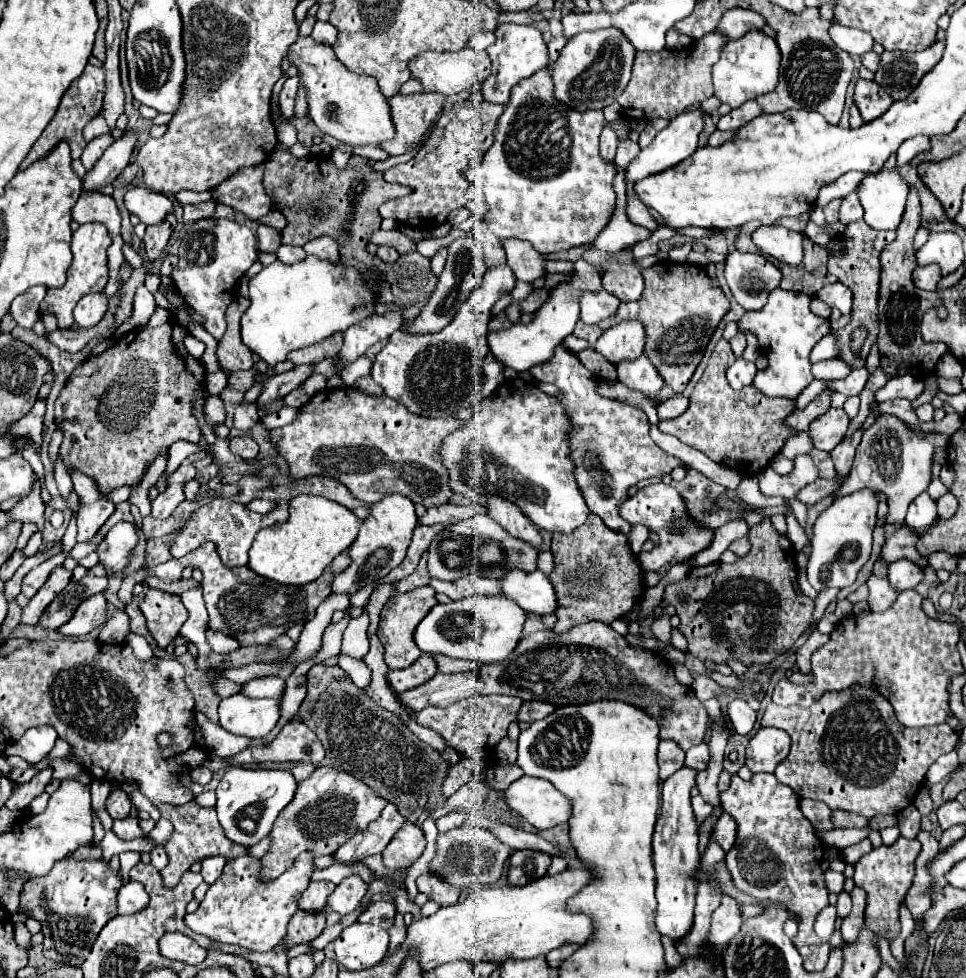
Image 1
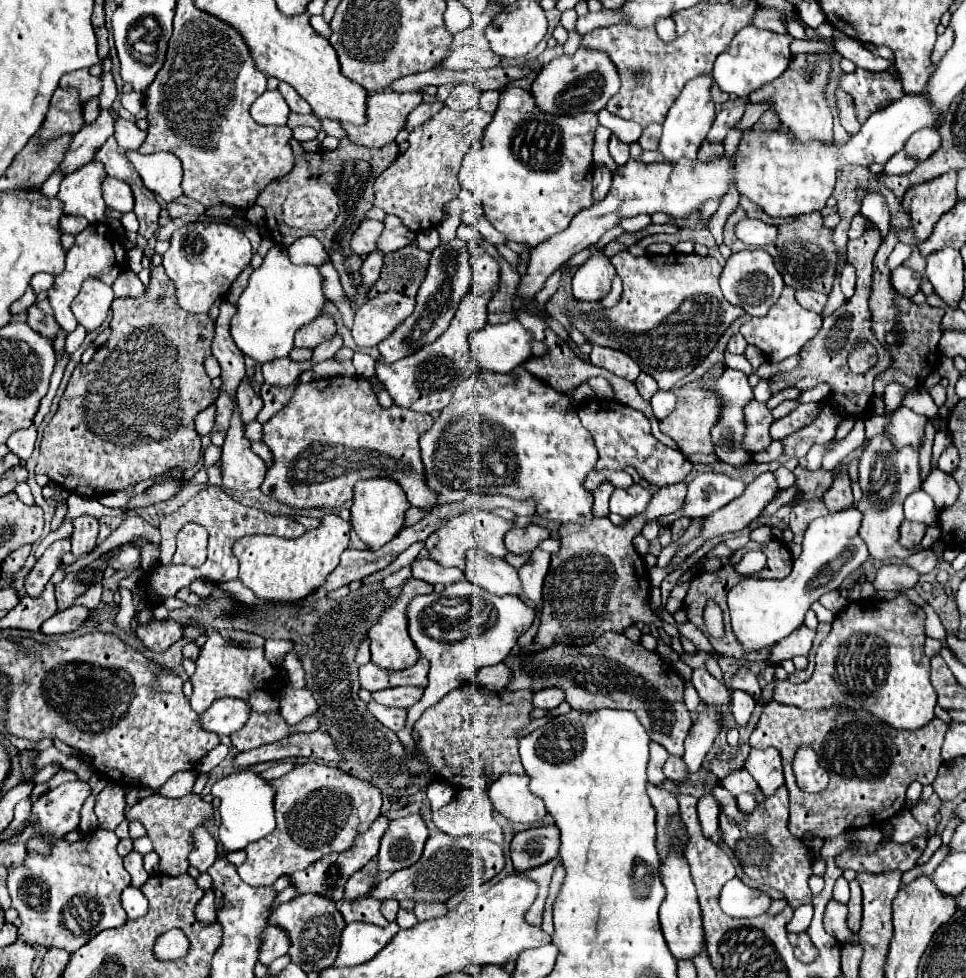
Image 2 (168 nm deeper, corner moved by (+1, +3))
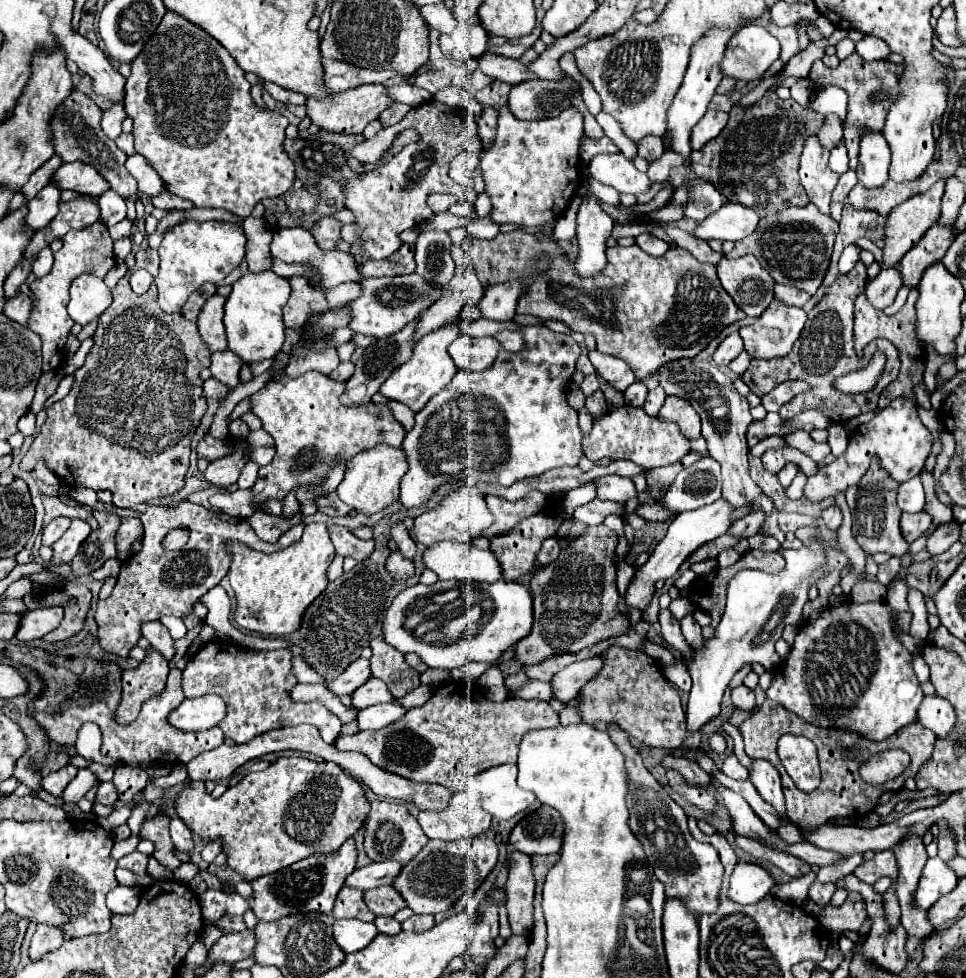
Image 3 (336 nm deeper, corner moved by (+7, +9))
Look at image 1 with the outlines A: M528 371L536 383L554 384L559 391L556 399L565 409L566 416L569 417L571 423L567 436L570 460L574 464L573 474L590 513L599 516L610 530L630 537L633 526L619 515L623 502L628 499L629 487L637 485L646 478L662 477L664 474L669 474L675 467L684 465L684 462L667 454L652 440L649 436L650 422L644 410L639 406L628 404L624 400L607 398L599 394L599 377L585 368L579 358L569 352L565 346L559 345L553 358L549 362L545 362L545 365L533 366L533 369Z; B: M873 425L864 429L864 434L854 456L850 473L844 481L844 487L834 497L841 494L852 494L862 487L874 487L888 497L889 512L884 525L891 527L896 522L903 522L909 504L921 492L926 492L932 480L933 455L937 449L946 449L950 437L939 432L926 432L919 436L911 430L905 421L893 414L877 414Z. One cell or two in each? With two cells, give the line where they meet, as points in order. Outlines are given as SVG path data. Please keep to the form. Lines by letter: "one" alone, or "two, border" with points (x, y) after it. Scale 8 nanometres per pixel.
A: one
B: one

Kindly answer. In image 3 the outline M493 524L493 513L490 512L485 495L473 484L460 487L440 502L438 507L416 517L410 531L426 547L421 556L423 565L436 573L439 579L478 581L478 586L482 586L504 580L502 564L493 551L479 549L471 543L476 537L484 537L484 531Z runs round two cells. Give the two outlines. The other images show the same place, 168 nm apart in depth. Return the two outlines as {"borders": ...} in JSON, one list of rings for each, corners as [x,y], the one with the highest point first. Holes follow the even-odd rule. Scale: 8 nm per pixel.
{"borders":[[[[465,485],[457,491],[450,493],[438,507],[432,511],[425,511],[414,521],[414,527],[410,530],[416,535],[424,547],[430,548],[440,541],[471,542],[476,537],[484,537],[484,531],[494,524],[493,513],[490,512],[485,495],[478,491],[475,485]]],[[[440,541],[426,548],[421,559],[425,568],[431,569],[439,579],[456,579],[459,581],[478,581],[478,586],[491,585],[494,582],[504,580],[502,564],[492,550],[482,550],[471,542],[462,543],[454,541]]]]}

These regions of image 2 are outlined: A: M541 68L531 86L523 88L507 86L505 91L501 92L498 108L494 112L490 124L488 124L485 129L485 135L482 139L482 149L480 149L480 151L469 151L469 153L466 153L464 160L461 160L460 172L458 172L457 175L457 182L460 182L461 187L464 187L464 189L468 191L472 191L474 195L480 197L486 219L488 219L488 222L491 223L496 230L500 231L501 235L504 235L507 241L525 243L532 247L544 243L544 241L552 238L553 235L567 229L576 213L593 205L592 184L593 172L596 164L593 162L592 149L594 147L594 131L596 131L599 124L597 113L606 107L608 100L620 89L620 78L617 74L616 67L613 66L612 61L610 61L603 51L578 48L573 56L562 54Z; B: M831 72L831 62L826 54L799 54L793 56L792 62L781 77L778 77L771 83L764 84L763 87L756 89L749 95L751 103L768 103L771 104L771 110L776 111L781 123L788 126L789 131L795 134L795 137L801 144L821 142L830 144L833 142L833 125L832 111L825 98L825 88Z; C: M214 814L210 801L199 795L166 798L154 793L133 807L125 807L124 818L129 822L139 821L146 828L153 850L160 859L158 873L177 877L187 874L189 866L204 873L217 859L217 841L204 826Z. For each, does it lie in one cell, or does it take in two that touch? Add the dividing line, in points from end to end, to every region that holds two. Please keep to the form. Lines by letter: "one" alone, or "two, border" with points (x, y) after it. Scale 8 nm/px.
A: two, border (528, 87), (528, 92), (535, 106), (544, 113), (574, 115), (592, 111), (596, 114)
B: one
C: two, border (203, 826), (199, 825), (191, 832), (192, 847), (187, 855), (189, 865)

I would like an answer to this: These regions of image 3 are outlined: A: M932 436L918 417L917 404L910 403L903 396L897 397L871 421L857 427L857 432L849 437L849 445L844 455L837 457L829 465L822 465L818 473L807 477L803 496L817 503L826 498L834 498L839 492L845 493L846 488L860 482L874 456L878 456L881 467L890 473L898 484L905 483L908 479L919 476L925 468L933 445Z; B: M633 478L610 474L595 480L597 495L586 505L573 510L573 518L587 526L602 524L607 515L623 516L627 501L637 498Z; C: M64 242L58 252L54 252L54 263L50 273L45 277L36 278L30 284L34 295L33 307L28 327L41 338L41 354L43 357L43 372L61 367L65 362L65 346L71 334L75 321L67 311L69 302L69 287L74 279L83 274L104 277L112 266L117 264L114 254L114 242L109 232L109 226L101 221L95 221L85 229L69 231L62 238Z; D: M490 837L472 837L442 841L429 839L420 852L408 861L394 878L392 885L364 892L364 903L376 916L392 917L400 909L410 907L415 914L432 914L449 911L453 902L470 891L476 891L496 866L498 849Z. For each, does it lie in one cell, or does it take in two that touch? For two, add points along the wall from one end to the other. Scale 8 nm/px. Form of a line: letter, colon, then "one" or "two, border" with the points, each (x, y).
A: one
B: two, border (596, 498), (610, 500), (624, 504)
C: one
D: two, border (390, 885), (401, 894), (407, 906)

